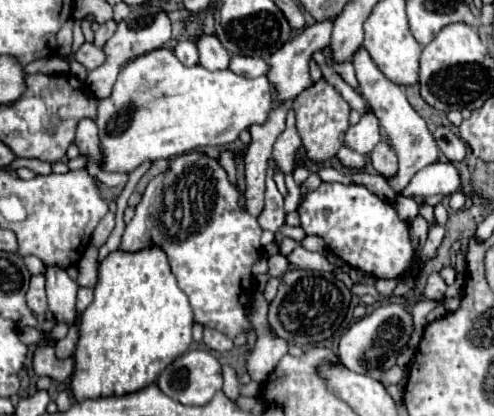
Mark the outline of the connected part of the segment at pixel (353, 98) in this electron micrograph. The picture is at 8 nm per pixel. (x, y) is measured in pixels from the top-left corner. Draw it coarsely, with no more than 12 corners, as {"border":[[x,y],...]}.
{"border":[[322,53],[314,59],[322,65],[322,75],[330,81],[348,105],[360,113],[368,109],[350,85],[346,85],[332,69],[326,67]]}

